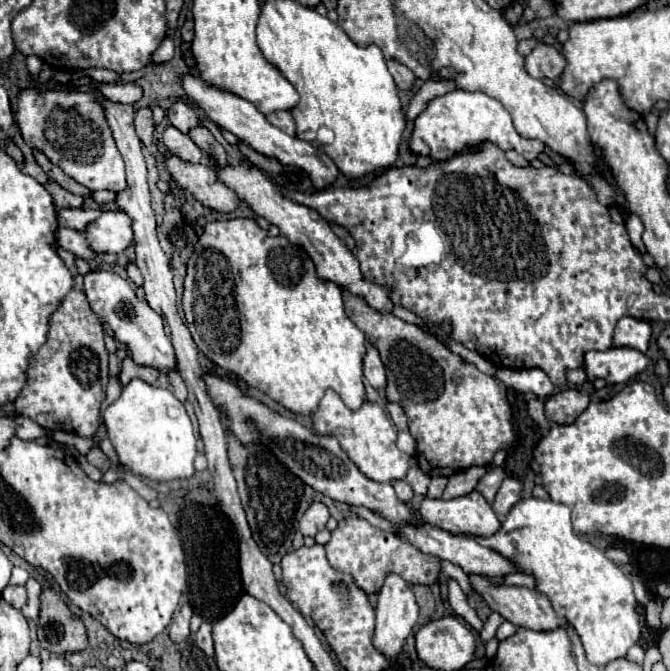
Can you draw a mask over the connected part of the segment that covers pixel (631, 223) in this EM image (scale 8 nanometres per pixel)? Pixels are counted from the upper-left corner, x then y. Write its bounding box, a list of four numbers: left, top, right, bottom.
[625,214,645,254]

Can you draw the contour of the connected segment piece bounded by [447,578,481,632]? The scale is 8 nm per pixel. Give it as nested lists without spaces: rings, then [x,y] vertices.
[[[447,578],[447,586],[449,586],[449,604],[451,604],[453,612],[457,616],[461,616],[473,630],[479,632],[479,622],[481,620],[475,616],[475,610],[467,604],[467,598],[465,598],[463,590],[459,588],[457,580],[455,578]]]

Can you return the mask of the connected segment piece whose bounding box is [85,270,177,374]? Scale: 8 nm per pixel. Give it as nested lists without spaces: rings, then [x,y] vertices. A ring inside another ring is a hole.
[[[87,272],[85,274],[85,296],[93,308],[93,312],[107,322],[107,326],[115,332],[115,338],[129,348],[129,356],[137,360],[137,364],[145,364],[149,368],[157,368],[159,372],[171,374],[177,370],[177,360],[173,360],[173,344],[165,336],[165,324],[157,312],[153,312],[147,300],[139,300],[135,290],[115,272]]]

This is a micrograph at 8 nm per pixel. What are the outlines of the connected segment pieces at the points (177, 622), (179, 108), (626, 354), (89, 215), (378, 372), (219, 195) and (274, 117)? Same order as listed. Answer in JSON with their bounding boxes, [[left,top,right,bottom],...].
[[169,606,193,642],[167,100,199,134],[583,348,651,384],[57,208,101,230],[363,344,387,390],[163,156,241,212],[267,112,297,136]]

